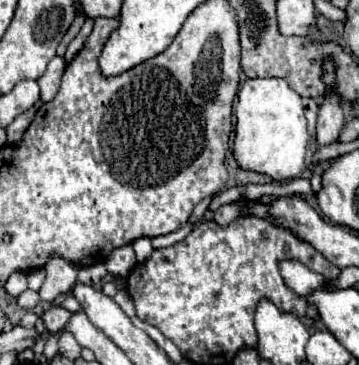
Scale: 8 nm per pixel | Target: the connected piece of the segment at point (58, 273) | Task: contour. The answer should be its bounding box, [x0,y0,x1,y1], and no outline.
[39,256,79,302]

